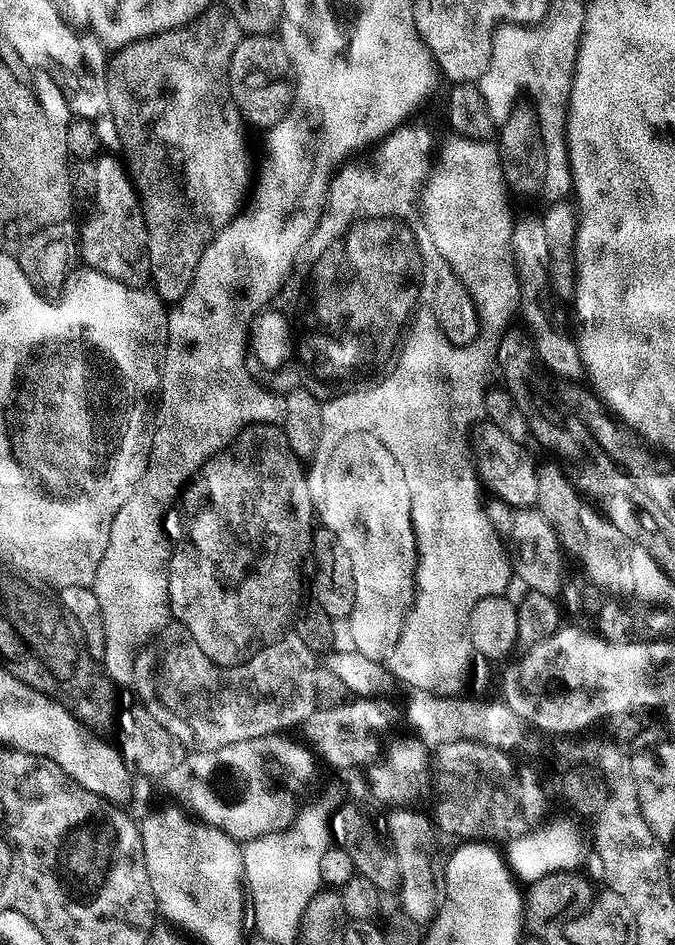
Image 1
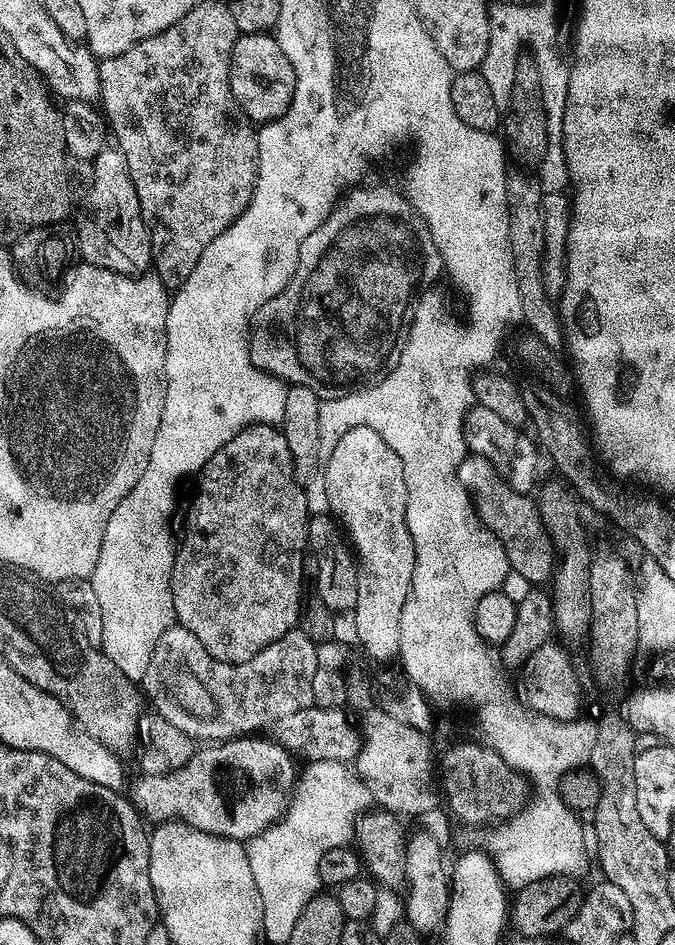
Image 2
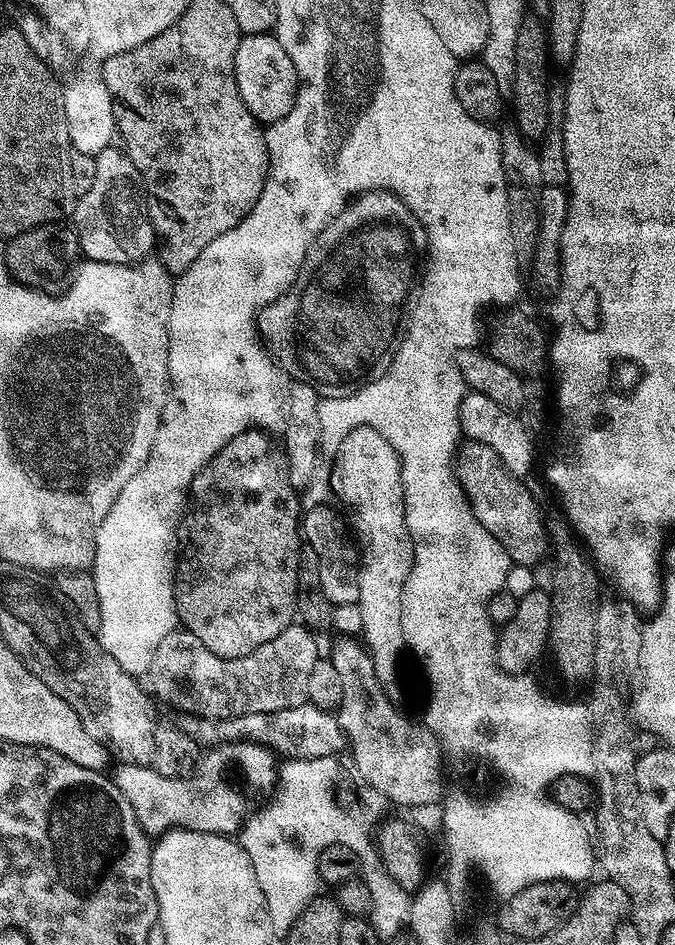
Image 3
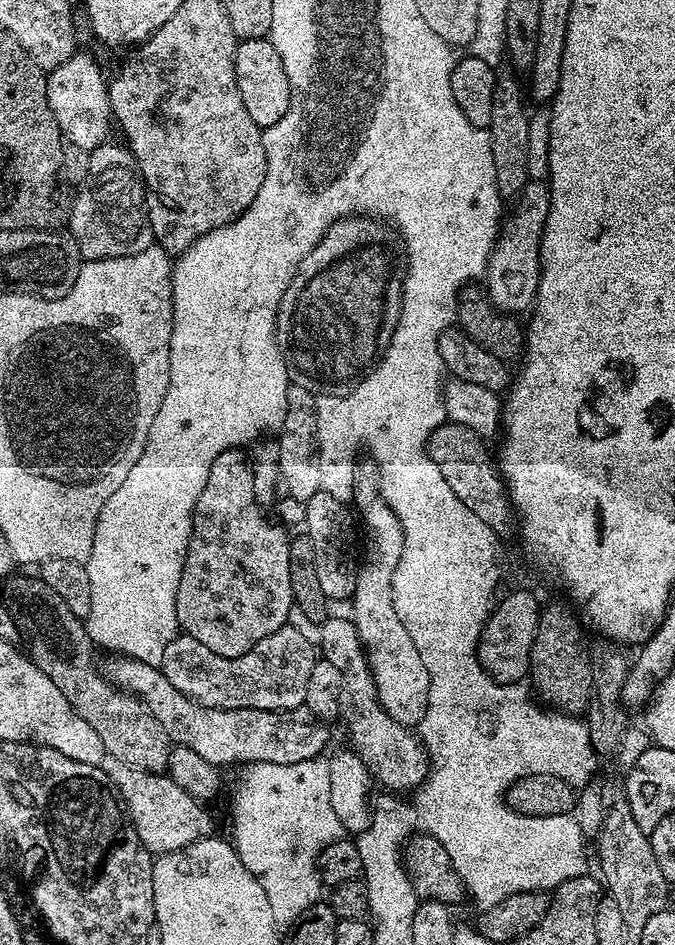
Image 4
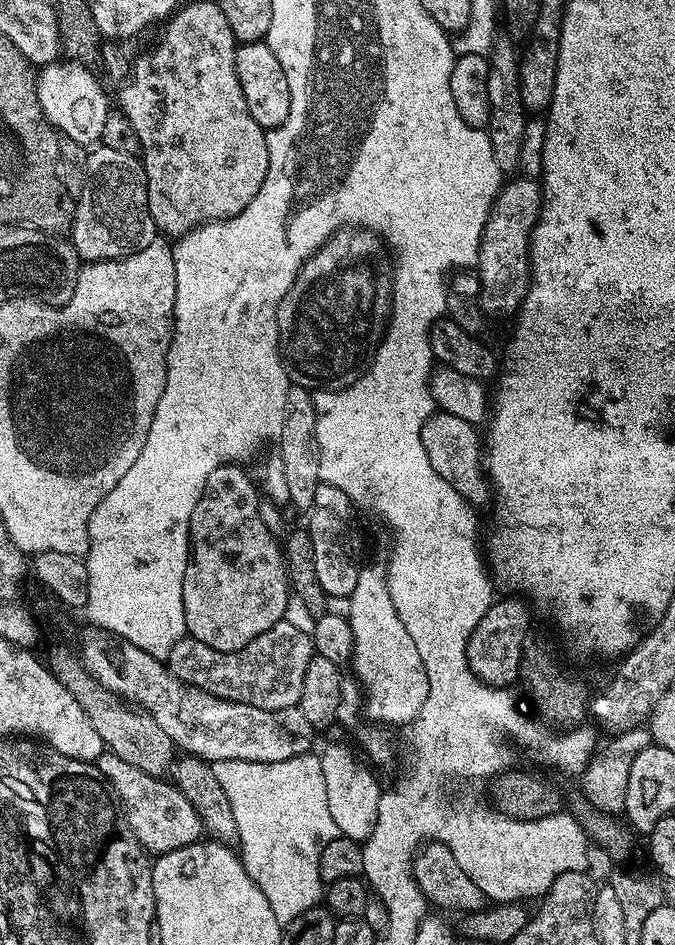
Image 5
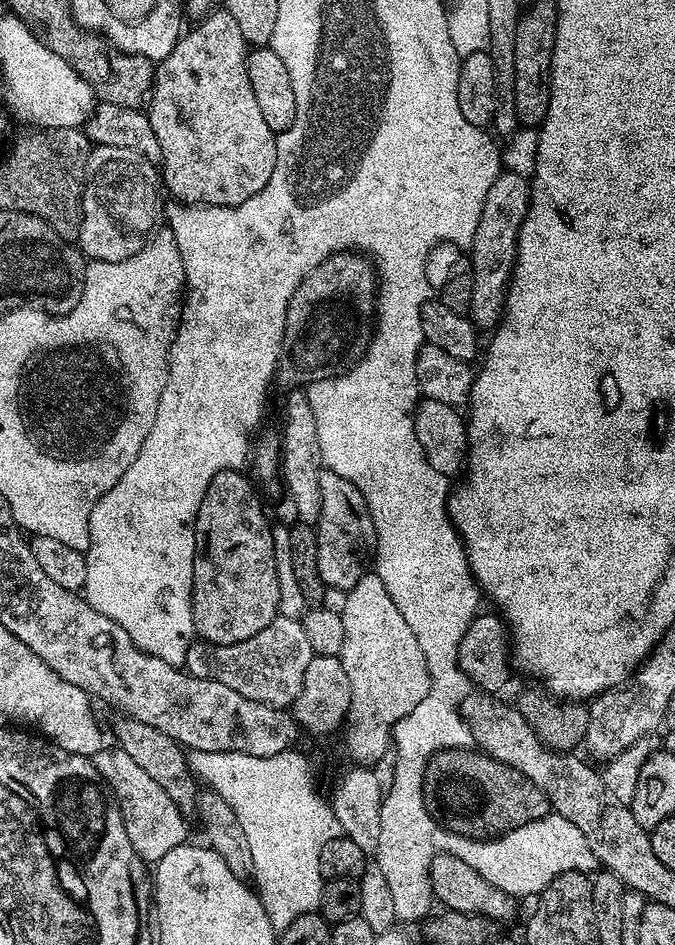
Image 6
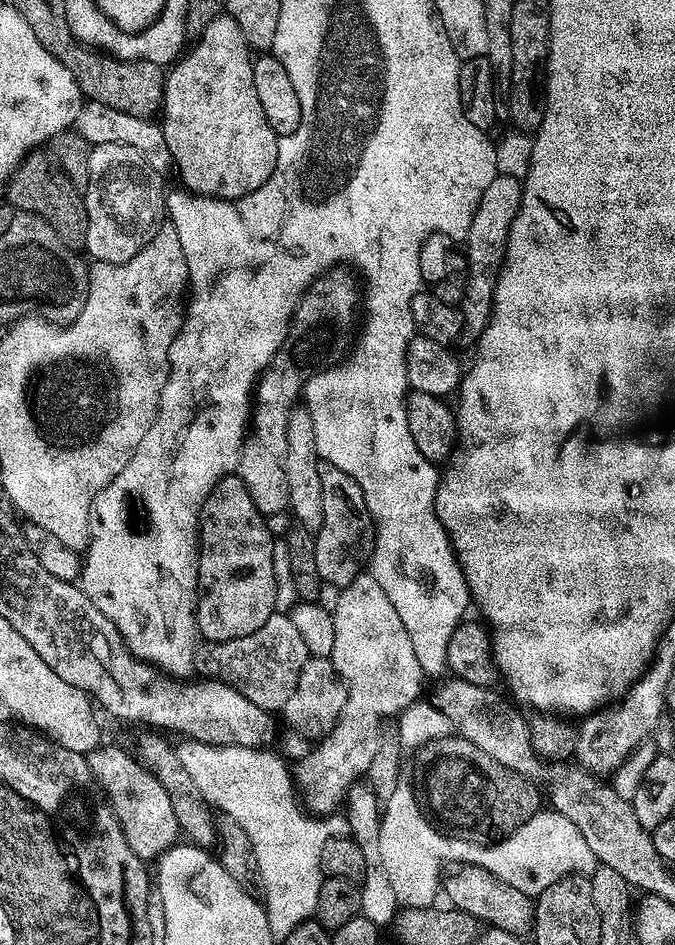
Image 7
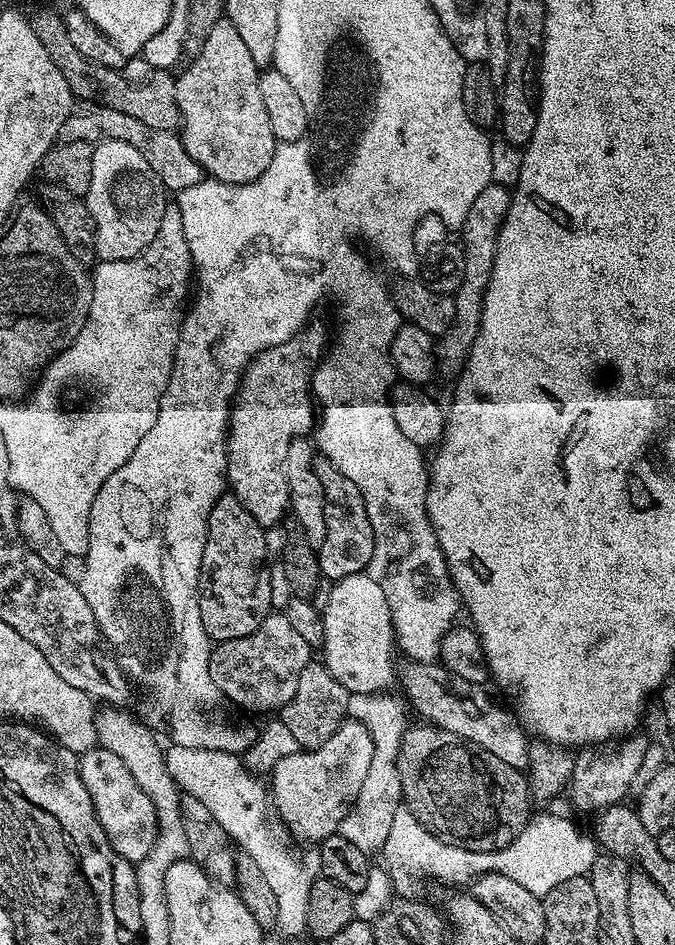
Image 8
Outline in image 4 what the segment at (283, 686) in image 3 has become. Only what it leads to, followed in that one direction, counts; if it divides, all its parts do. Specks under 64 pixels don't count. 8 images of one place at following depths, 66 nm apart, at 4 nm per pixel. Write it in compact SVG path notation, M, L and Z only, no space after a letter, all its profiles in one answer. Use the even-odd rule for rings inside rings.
M285 626L274 630L262 642L258 642L246 654L238 658L222 658L222 654L214 654L214 650L202 646L198 638L190 638L178 634L168 643L166 650L160 655L158 667L166 676L166 682L174 686L182 694L191 696L193 700L208 708L253 708L254 710L270 710L285 712L291 708L305 707L306 682L310 682L310 670L314 670L318 659L317 649L298 634L298 630Z

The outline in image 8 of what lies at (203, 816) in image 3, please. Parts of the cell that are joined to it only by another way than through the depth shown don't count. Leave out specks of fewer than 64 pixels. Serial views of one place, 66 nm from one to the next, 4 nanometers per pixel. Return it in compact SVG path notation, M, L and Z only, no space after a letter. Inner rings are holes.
M95 747L88 752L79 753L80 777L86 782L86 790L90 790L90 798L94 802L94 810L102 830L106 830L106 838L113 850L122 858L126 858L133 866L140 864L156 841L160 827L154 810L154 802L150 800L146 790L138 786L130 770L126 770L122 758L110 750Z

